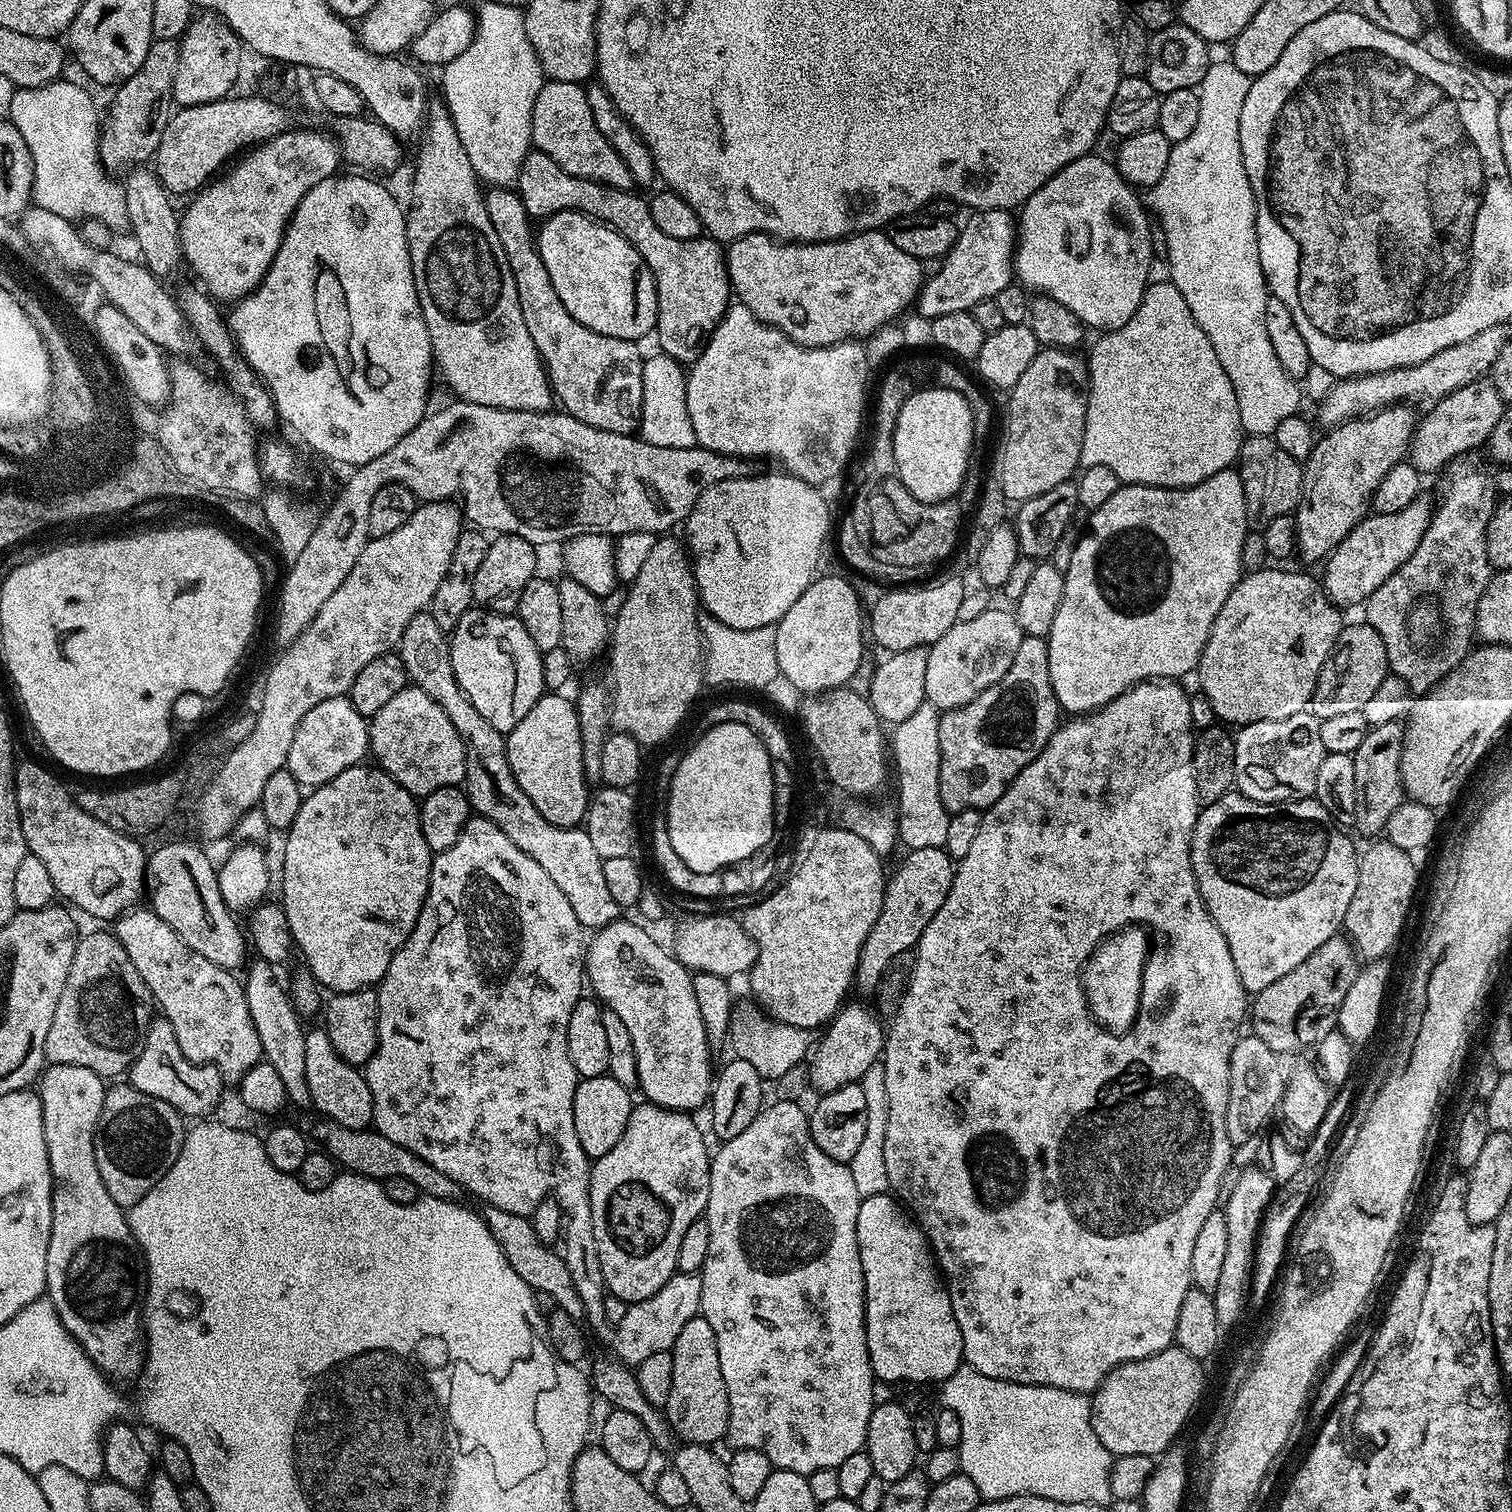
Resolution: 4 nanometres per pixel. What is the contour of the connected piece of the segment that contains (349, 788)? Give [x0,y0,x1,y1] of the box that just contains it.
[280,763,433,993]

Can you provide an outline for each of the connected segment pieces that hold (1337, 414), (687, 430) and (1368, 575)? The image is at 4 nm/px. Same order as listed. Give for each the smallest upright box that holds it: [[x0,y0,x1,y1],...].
[[1318,324,1510,426],[638,351,696,448],[1322,494,1434,610]]

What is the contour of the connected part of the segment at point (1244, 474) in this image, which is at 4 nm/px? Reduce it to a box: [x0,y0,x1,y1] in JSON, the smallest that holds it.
[1238,436,1302,526]

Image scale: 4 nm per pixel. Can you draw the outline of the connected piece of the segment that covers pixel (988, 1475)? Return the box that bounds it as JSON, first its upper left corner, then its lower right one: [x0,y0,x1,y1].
[939,1366,1113,1506]

